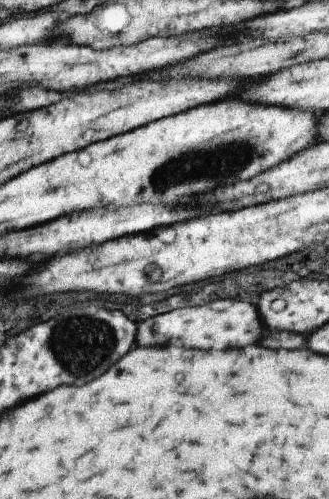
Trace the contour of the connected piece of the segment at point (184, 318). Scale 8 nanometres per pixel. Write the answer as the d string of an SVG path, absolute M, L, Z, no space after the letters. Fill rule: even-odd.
M218 299L202 307L176 309L152 319L146 319L138 325L138 345L162 345L174 343L186 349L244 349L252 343L258 343L264 335L260 315L256 305L238 299Z

